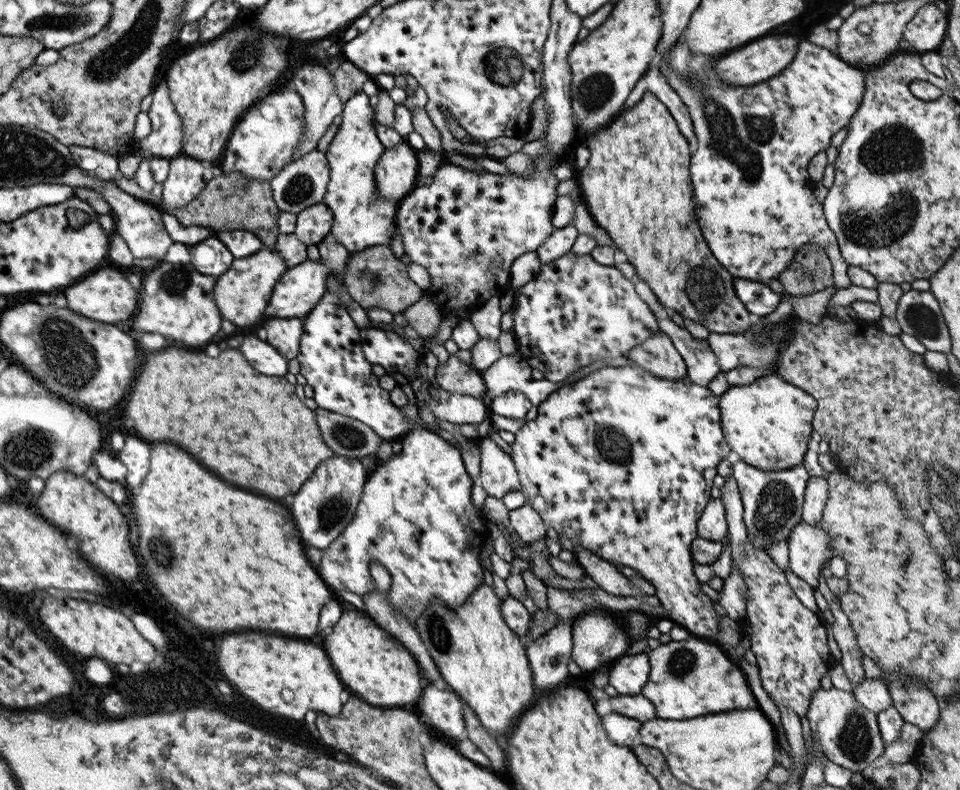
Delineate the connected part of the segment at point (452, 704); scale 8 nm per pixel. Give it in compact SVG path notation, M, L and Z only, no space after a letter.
M428 686L420 698L420 716L445 736L458 739L465 730L463 701L447 687Z

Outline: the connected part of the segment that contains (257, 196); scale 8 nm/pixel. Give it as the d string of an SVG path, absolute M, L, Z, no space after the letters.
M226 173L212 178L198 196L186 206L168 210L184 226L204 226L219 232L247 230L253 232L265 248L274 248L278 241L277 220L280 214L278 205L272 196L270 182L246 177L239 173Z

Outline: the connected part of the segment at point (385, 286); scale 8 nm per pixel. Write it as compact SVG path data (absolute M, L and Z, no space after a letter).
M389 246L366 248L349 255L343 282L350 296L362 308L368 310L380 307L389 310L393 315L402 313L424 296L424 290L409 277L407 265L408 261L394 255Z

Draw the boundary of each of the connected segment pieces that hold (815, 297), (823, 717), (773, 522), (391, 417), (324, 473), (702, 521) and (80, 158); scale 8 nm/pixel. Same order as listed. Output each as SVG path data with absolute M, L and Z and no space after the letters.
M834 286L812 293L811 295L792 296L782 294L782 302L789 302L792 305L793 315L802 321L818 324L828 310L827 304L833 296Z
M836 687L829 690L817 688L811 696L805 717L813 740L825 757L852 773L868 773L873 762L884 752L886 744L880 735L877 715L864 708L852 691L841 691Z
M733 459L732 468L744 507L743 521L753 546L765 550L775 542L788 540L792 529L802 521L805 488L810 478L805 466L802 464L779 471L760 470Z
M329 291L307 314L297 359L299 373L314 389L316 404L330 412L363 422L384 440L401 439L414 425L428 428L420 418L406 423L408 420L400 413L395 393L380 388L378 377L372 373L373 364L364 358L360 331L345 306L340 305L338 297Z
M334 455L322 461L292 500L290 512L302 534L302 540L317 549L328 548L354 518L363 485L369 475L370 470L359 459Z
M713 499L705 506L697 520L697 533L709 541L721 541L728 535L725 506L720 499Z
M68 146L72 160L90 178L113 180L120 173L118 168L119 157L92 147Z

